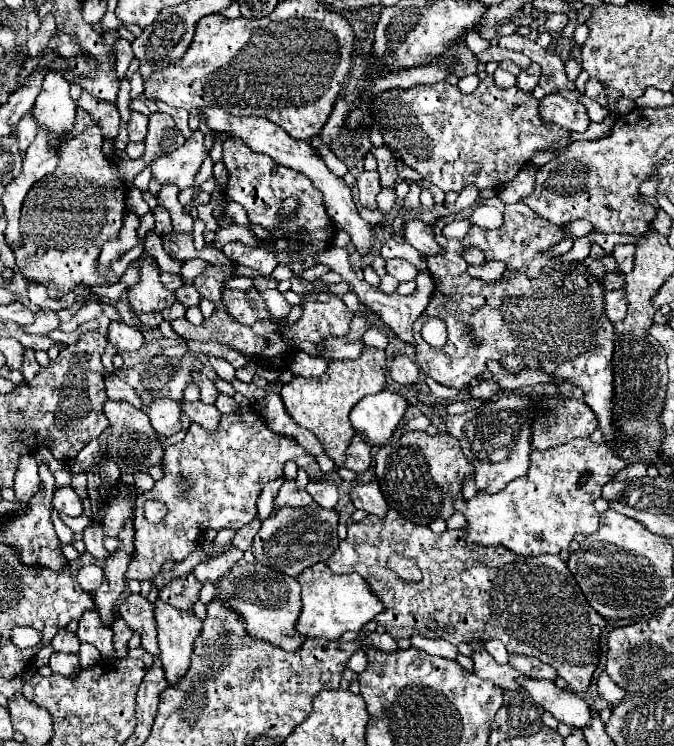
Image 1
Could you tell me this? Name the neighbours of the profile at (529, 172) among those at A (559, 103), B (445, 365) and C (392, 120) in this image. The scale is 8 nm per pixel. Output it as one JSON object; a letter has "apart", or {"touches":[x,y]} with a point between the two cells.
{"A":"apart","B":{"touches":[505,202]},"C":{"touches":[516,175]}}

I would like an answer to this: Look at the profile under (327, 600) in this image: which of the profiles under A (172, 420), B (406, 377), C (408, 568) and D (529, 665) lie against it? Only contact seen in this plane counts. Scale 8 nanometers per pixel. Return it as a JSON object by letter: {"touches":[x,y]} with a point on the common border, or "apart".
{"A":"apart","B":"apart","C":"apart","D":"apart"}

